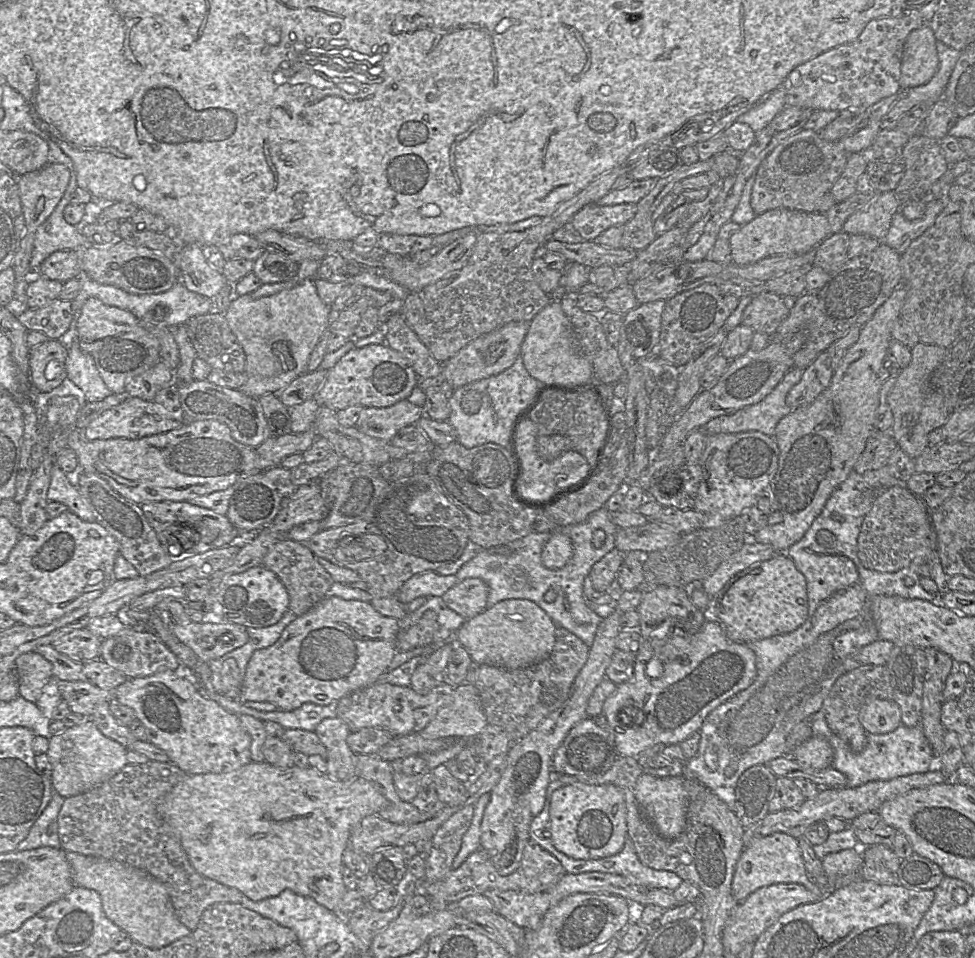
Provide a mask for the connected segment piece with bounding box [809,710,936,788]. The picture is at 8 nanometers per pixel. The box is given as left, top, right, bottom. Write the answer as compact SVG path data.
M821 710L809 721L813 735L824 738L833 748L834 757L831 767L846 776L846 787L854 788L871 781L891 780L915 773L925 773L936 766L934 752L920 724L915 727L901 724L896 730L886 734L867 733L866 747L860 753L854 753L845 741L831 731Z

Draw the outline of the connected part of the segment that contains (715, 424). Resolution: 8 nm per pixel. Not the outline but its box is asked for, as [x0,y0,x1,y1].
[700,368,803,437]

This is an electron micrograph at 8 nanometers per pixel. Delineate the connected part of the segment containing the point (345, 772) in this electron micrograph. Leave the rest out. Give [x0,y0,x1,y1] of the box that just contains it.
[315,717,357,781]

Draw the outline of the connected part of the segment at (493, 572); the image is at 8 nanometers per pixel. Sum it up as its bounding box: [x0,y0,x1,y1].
[456,508,618,648]

